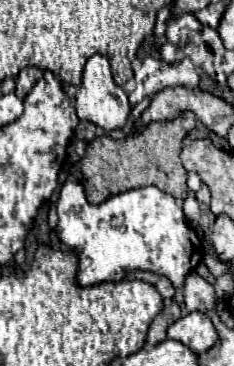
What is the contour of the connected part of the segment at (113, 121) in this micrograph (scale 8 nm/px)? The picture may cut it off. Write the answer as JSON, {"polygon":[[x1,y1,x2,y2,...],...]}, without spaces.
{"polygon":[[92,55,84,65,82,85,76,91,76,113,78,113,78,117,92,121,94,125,98,125,104,131,112,131,112,129,122,129,126,125,130,111,132,111,132,107,128,103,128,95,124,95,122,87,118,87,114,83,108,59,102,55]]}

